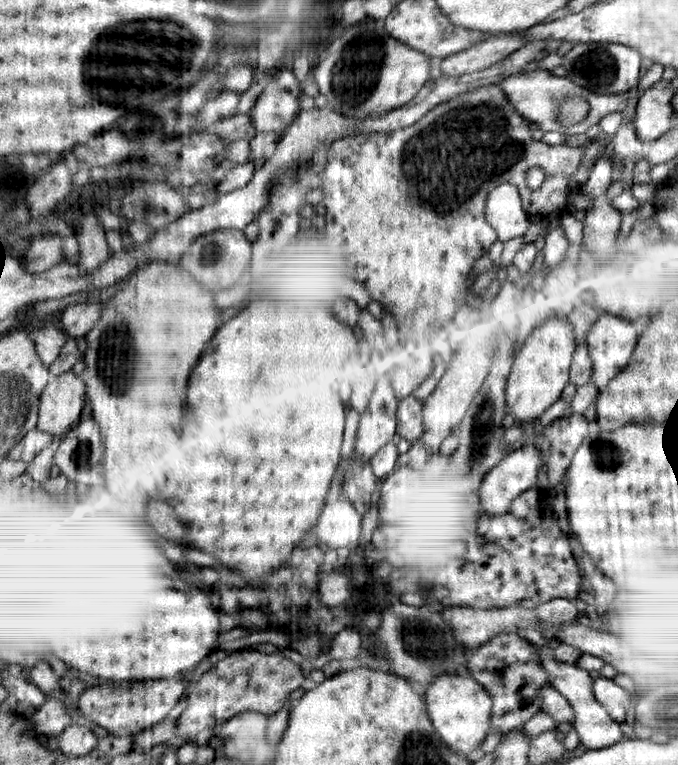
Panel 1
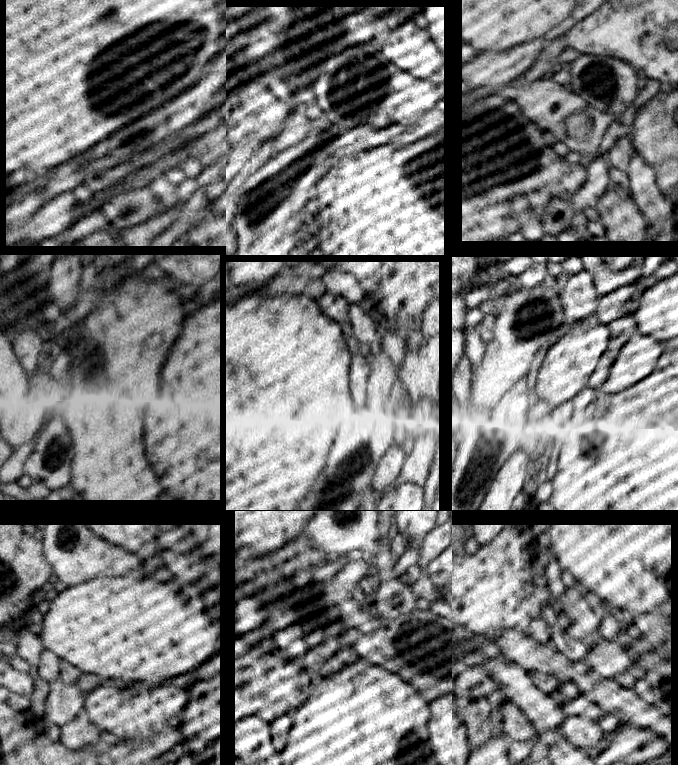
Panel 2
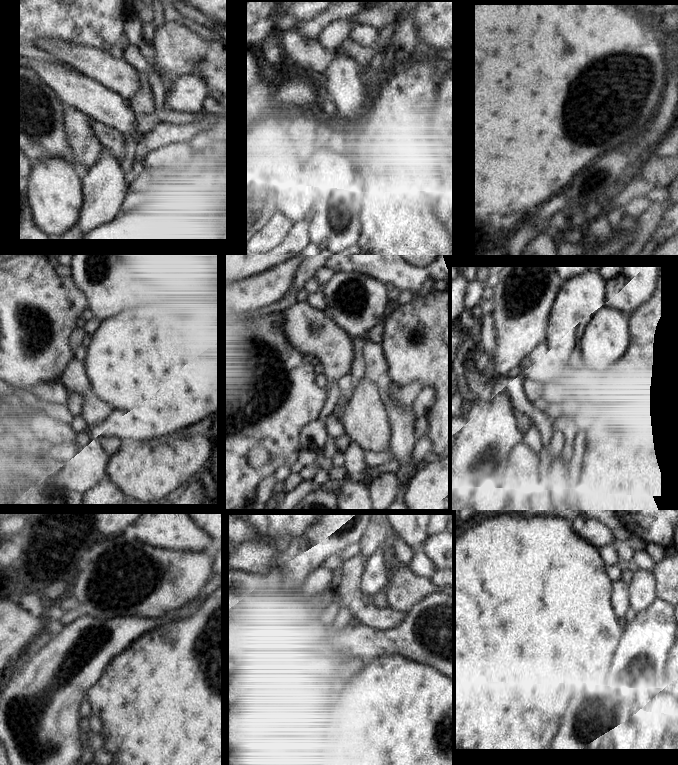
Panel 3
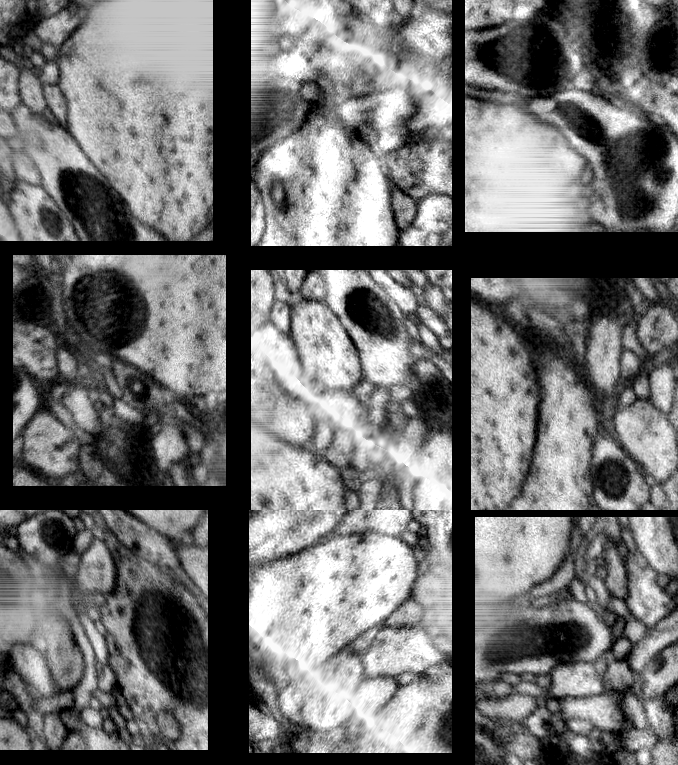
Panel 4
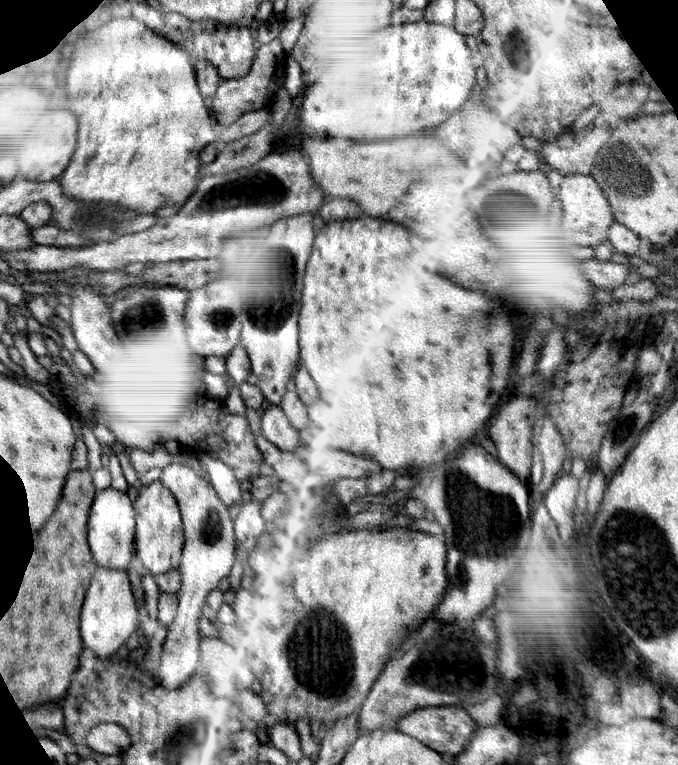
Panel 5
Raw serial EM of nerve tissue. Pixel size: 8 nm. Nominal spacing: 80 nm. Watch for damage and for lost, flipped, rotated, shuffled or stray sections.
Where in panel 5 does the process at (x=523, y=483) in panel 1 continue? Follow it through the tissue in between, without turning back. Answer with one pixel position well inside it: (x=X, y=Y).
(x=99, y=343)

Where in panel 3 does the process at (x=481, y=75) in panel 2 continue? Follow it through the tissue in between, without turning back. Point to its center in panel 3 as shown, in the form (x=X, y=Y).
(x=269, y=287)

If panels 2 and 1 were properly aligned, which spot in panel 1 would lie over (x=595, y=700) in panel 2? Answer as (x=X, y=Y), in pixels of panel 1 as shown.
(x=620, y=668)

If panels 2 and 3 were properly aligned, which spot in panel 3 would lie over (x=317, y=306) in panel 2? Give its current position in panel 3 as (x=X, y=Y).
(x=567, y=533)

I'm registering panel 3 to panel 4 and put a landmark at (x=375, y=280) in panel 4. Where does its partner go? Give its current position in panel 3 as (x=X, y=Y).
(x=302, y=496)

